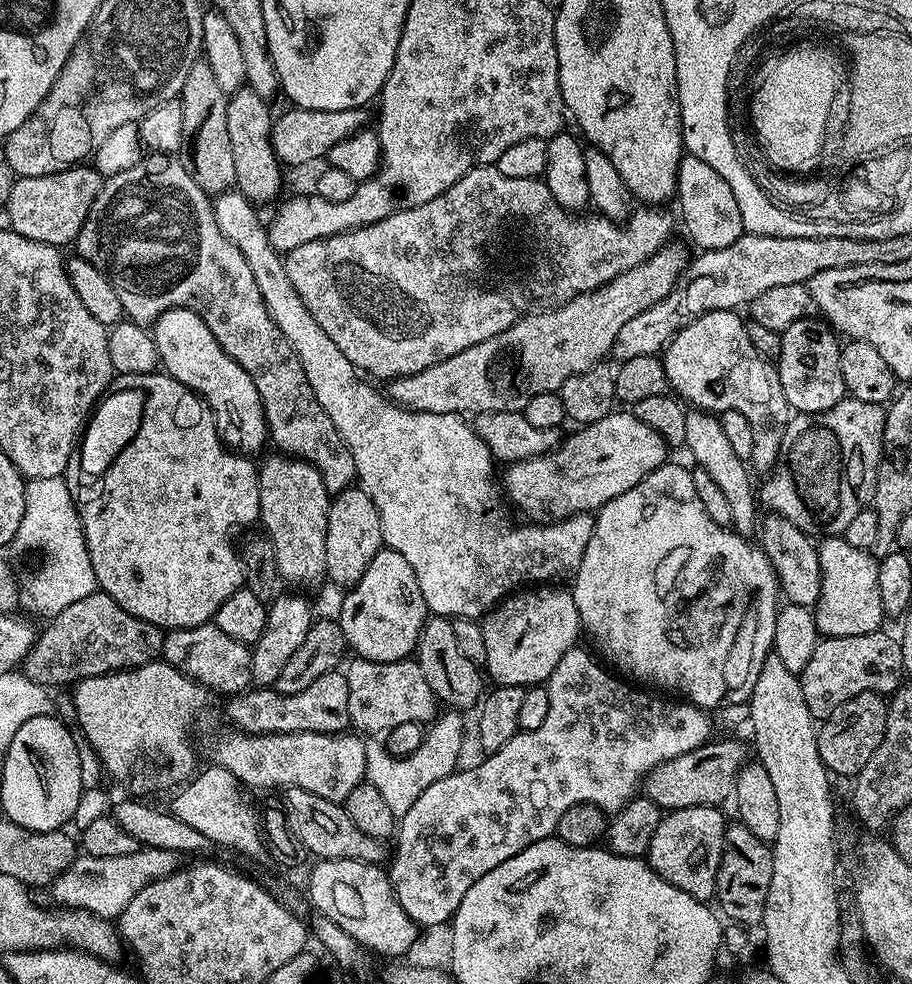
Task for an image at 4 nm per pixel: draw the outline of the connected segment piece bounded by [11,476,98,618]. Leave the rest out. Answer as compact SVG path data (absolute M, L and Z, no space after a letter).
M64 476L28 480L26 490L26 510L18 534L12 539L11 547L20 552L41 552L49 564L44 564L32 580L32 604L44 618L56 616L70 602L78 602L92 592L98 585L94 566L90 562L90 550L86 546L84 527L80 521L81 509L72 501Z

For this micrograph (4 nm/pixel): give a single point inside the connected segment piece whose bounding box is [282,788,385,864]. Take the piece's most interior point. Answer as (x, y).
(324, 827)

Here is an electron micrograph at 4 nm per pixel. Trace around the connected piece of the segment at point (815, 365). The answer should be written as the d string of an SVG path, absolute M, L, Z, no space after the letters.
M812 314L803 316L782 333L778 371L789 409L800 414L825 412L833 408L839 400L845 399L840 365L841 347L837 333L823 319Z

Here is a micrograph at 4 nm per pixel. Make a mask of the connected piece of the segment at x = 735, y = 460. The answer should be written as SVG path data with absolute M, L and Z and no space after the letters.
M692 410L686 418L686 451L696 459L695 463L710 478L714 478L715 484L722 490L726 502L730 505L731 527L740 535L751 537L752 531L757 531L758 516L756 520L756 508L758 509L758 492L752 488L752 476L749 465L734 454L730 442L726 439L726 433L722 430L719 419L707 410Z

